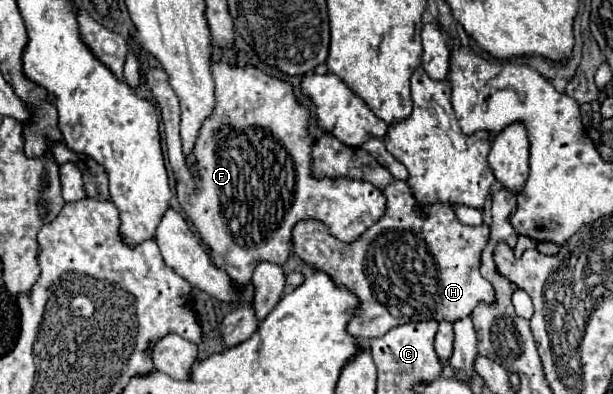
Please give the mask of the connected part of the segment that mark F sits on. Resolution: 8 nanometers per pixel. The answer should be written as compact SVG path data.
M239 53L237 67L227 63L213 63L213 79L217 107L201 127L199 143L195 147L199 167L191 169L185 163L185 155L181 151L179 99L169 85L169 77L163 69L153 69L147 75L151 93L161 109L167 157L177 181L177 201L197 229L213 263L229 275L235 287L245 287L251 283L257 263L269 261L283 265L287 261L291 253L291 231L293 225L301 219L319 219L335 237L351 243L383 215L387 199L375 185L359 179L315 179L311 175L311 137L307 131L309 111L297 103L291 83L269 77L263 71L251 67L245 53Z

